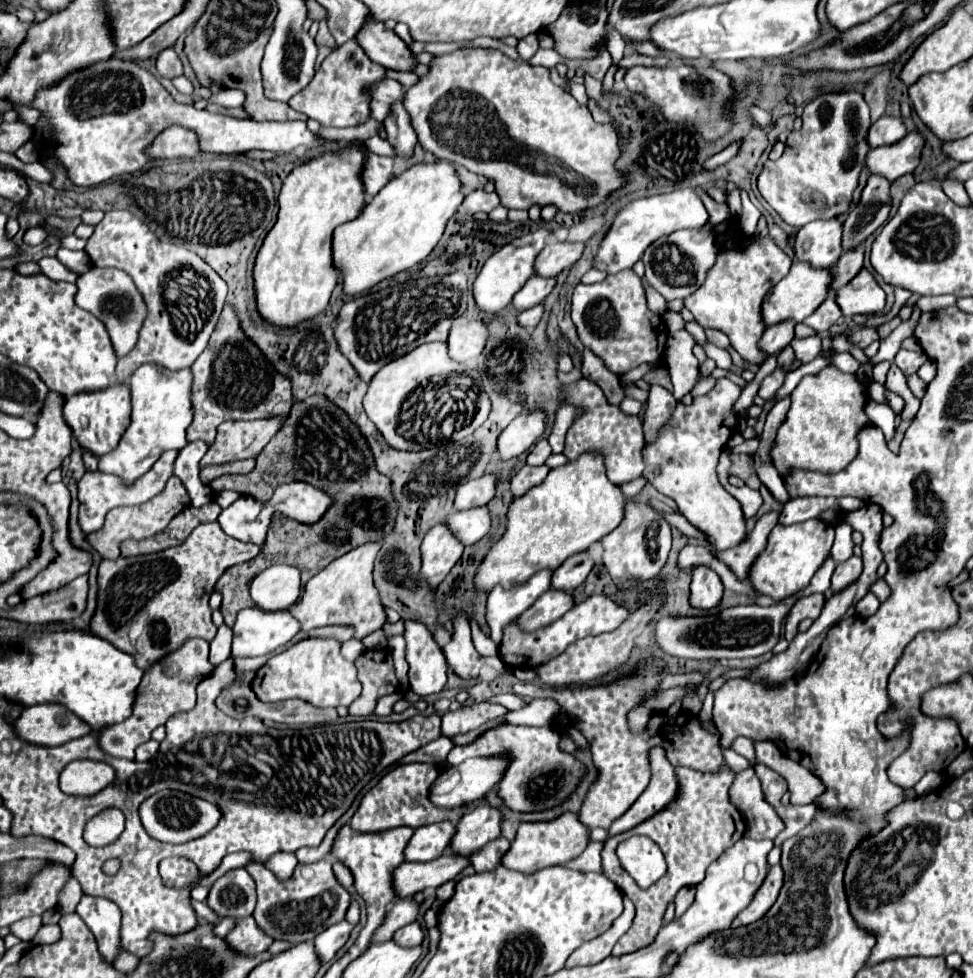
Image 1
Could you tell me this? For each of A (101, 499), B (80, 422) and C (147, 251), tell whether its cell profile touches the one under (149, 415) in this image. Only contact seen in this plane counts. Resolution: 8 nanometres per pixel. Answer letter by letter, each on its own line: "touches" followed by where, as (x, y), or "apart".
A: touches (140, 475)
B: touches (126, 427)
C: touches (157, 365)

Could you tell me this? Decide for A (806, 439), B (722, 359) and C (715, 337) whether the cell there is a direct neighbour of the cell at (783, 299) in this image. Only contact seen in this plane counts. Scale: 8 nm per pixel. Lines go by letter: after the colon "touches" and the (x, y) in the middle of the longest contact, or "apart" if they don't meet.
A: apart
B: apart
C: apart

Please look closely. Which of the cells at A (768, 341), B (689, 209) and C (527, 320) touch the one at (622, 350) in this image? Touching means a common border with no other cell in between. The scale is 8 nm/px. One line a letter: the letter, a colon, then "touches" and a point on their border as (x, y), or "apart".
A: apart
B: touches (619, 271)
C: apart

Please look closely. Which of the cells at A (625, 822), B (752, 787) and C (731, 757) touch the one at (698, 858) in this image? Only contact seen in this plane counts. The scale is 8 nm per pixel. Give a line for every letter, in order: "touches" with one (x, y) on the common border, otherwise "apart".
A: touches (654, 813)
B: touches (730, 790)
C: touches (730, 767)

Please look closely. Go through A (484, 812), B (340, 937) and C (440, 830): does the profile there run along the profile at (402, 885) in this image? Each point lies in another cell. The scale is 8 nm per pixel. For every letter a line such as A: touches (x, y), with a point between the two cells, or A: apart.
A: touches (456, 855)
B: apart
C: touches (425, 861)

